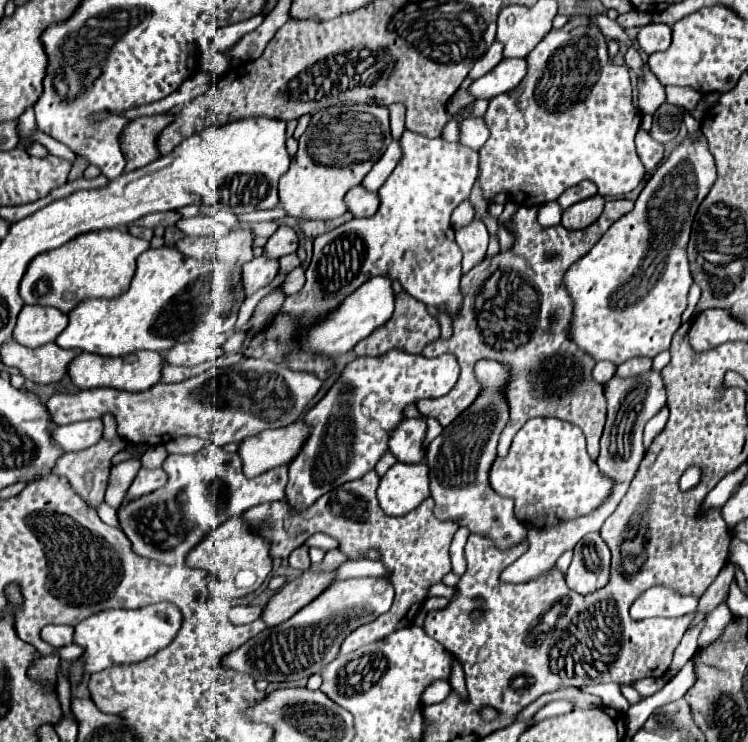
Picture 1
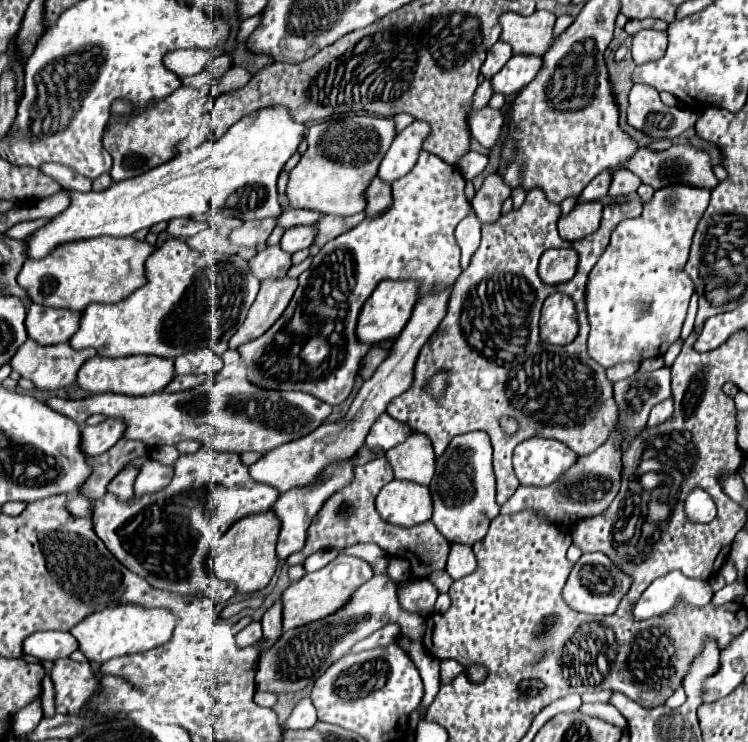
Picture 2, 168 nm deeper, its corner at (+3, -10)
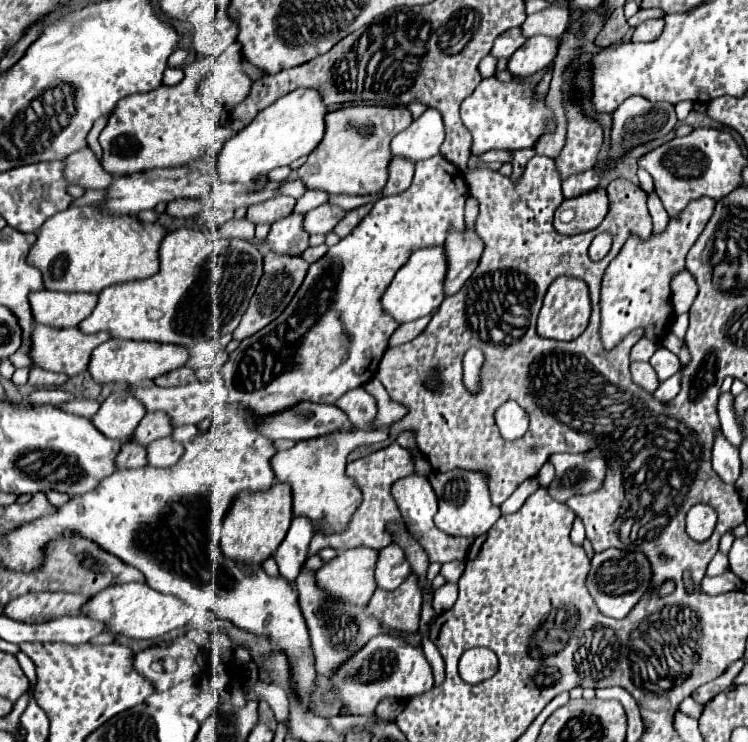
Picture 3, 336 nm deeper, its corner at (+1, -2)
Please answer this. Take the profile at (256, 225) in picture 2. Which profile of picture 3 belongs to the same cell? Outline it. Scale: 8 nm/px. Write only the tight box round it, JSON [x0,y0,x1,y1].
[246,196,296,224]

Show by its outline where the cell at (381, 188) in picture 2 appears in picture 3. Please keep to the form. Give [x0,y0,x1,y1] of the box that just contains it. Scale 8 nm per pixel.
[382,158,414,196]

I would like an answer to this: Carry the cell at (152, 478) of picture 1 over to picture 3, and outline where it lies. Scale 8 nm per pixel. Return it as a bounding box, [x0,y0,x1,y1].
[146,438,184,468]

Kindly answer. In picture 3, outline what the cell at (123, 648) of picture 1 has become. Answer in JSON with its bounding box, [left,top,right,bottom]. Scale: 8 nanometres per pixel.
[82,582,194,640]

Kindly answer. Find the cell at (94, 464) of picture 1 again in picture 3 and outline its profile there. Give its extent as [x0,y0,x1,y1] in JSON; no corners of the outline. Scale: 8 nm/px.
[130,412,172,448]

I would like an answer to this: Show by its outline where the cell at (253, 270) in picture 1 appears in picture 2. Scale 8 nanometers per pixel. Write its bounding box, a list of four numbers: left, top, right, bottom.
[250,244,292,280]

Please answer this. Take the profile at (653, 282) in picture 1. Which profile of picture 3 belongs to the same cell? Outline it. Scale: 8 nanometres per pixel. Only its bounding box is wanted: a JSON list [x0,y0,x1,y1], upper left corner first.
[600,196,716,350]

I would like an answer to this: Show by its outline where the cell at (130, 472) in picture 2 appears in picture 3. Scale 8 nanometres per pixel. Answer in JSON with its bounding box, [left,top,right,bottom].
[116,442,146,470]

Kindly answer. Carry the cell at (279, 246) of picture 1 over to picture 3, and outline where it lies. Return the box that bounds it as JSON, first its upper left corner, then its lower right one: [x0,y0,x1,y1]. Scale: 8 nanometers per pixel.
[304,204,344,234]

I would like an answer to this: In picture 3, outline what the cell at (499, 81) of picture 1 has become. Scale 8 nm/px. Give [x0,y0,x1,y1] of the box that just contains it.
[508,36,558,78]

